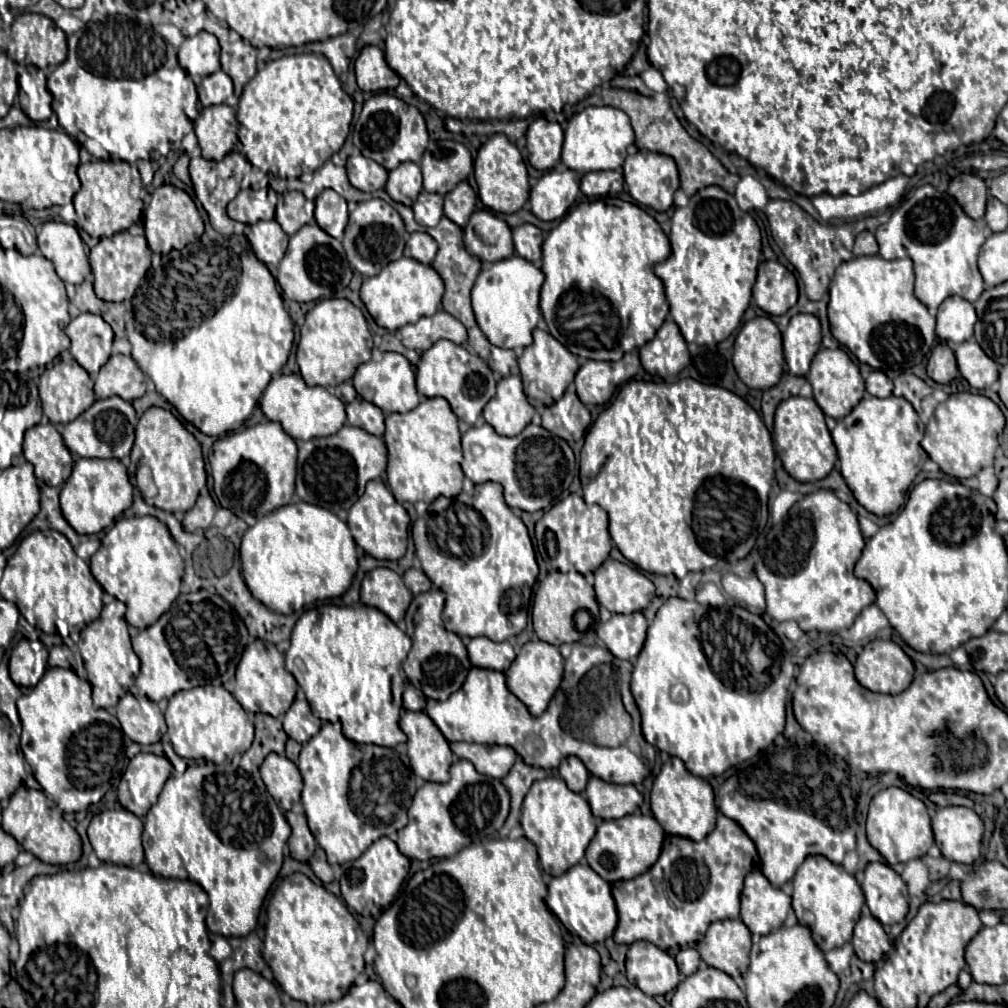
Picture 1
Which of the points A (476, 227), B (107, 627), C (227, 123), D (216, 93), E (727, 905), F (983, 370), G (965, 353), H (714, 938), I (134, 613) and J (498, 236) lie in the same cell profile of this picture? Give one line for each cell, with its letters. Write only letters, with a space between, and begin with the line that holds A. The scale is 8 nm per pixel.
A J
B
C
D
E
F G
H
I

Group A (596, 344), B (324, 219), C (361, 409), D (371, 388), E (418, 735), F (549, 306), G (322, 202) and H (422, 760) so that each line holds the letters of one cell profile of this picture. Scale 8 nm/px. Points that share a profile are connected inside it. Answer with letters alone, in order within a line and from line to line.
A F
B G
C
D
E H

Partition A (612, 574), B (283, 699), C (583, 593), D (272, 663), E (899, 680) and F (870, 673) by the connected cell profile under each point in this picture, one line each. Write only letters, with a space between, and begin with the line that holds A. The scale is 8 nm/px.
A
B D
C
E F

